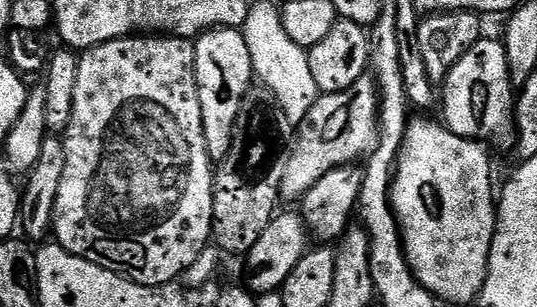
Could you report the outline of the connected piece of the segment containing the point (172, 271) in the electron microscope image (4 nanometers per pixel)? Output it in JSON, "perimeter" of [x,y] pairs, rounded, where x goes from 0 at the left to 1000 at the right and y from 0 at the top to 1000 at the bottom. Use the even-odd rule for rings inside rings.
{"perimeter":[[[251,114],[216,124],[212,134],[194,137],[190,147],[171,150],[147,182],[145,228],[142,231],[142,309],[134,309],[134,381],[127,414],[119,423],[119,550],[112,570],[112,603],[104,622],[101,697],[97,730],[97,772],[106,795],[114,798],[123,821],[142,831],[149,844],[164,844],[164,857],[179,857],[179,870],[194,870],[216,896],[238,906],[263,928],[315,928],[330,919],[345,893],[346,879],[365,857],[365,844],[382,818],[395,785],[399,752],[399,550],[395,518],[384,489],[380,453],[380,401],[372,362],[372,296],[365,283],[365,244],[361,241],[361,134],[345,121],[300,117],[300,114]]]}

